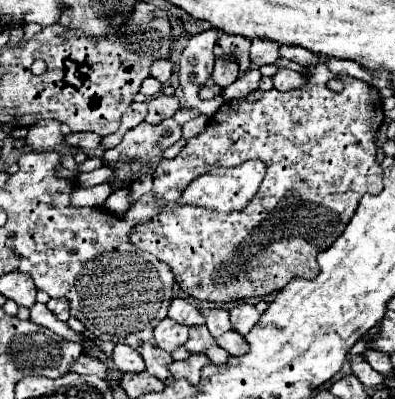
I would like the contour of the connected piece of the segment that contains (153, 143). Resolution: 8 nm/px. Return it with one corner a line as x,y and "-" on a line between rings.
167,119
159,125
149,125
143,121
137,127
129,129
117,147
107,149
103,153
103,159
107,163
135,161
135,159
149,161
153,157
161,157
161,153
179,139
181,127
173,119

